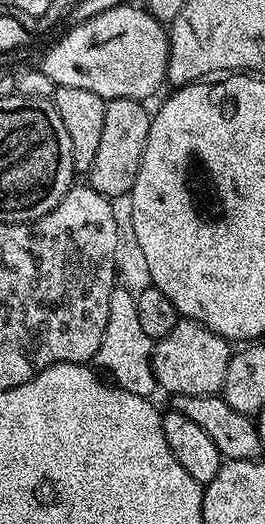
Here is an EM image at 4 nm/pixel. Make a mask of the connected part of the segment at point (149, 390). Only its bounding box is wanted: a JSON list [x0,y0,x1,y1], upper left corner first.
[94,285,158,397]

